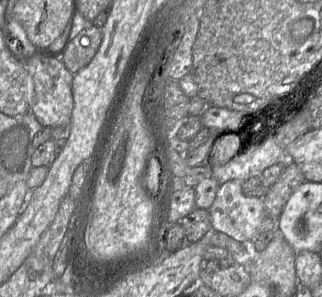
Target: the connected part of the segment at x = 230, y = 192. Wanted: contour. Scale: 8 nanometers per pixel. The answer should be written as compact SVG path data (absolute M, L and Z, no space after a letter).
M231 180L221 184L208 211L212 229L225 233L241 243L250 241L256 235L278 229L278 219L270 219L266 216L263 198L245 195L241 180Z

